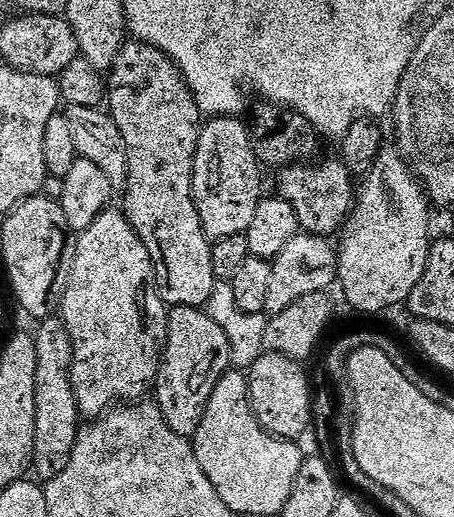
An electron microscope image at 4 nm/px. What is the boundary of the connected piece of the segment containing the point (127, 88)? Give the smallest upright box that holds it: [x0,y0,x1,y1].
[109,40,217,308]

